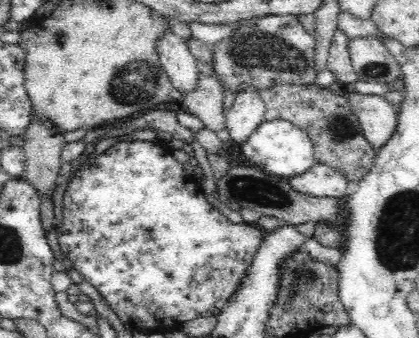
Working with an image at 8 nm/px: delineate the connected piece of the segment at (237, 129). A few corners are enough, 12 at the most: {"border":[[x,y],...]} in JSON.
{"border":[[242,90],[226,111],[226,130],[246,143],[264,122],[260,90]]}

